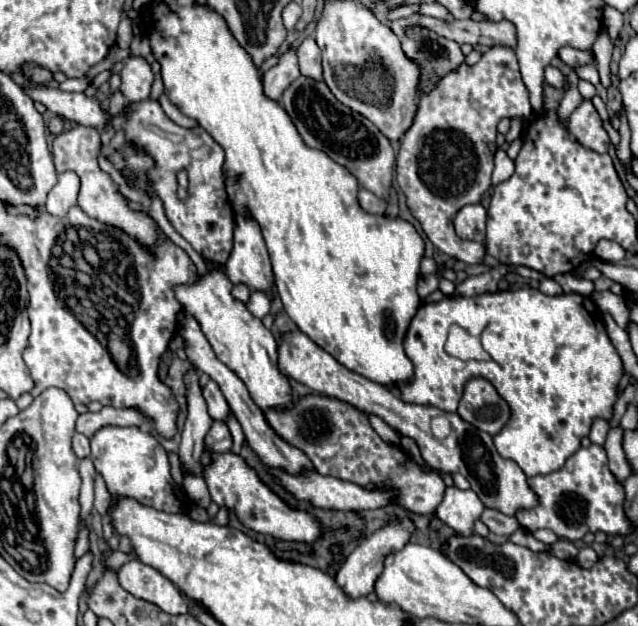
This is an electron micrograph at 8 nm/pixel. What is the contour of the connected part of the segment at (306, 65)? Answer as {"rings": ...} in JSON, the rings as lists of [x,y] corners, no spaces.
{"rings":[[[304,38],[304,42],[298,46],[298,62],[300,72],[308,78],[322,78],[322,66],[320,66],[320,48],[314,38]]]}

